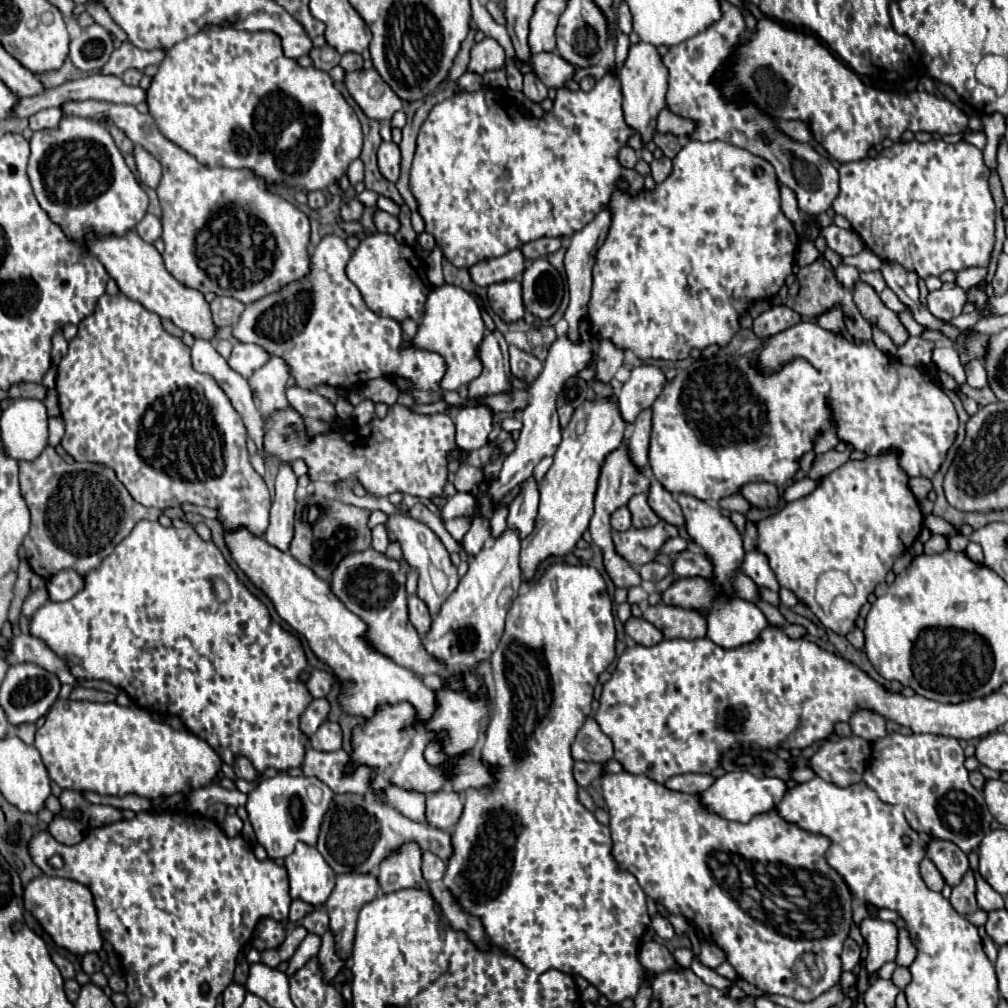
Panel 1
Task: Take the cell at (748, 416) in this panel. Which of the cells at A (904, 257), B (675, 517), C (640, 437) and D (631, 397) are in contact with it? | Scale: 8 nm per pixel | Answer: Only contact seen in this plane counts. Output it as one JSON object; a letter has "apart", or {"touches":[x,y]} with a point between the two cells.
{"A":"apart","B":{"touches":[664,487]},"C":{"touches":[650,435]},"D":{"touches":[659,394]}}

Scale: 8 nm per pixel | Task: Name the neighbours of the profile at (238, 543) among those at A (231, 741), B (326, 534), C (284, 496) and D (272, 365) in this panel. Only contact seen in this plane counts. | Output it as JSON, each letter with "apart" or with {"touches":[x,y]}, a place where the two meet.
{"A":{"touches":[298,635]},"B":{"touches":[307,566]},"C":{"touches":[274,545]},"D":"apart"}

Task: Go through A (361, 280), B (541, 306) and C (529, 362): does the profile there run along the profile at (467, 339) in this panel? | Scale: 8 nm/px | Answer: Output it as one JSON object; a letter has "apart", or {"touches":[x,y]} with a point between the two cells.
{"A":{"touches":[424,305]},"B":"apart","C":"apart"}

